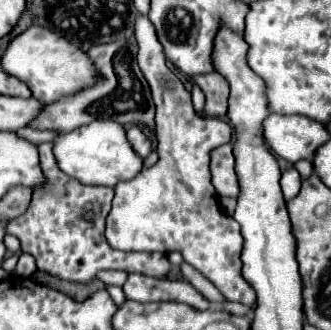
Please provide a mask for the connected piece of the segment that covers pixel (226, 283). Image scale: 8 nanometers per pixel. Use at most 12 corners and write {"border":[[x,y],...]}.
{"border":[[147,16],[139,66],[159,162],[115,186],[105,238],[181,252],[255,306],[239,224],[219,212],[210,152],[231,126],[199,116]]}

